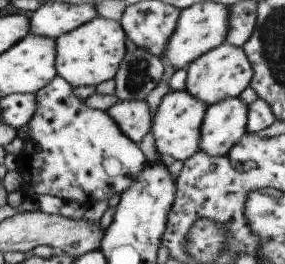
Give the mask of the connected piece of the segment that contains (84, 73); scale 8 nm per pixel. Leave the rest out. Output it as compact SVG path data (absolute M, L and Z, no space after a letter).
M95 17L93 21L69 31L57 39L58 76L63 77L73 88L79 86L99 86L101 83L116 79L121 63L127 53L127 36L121 23Z

